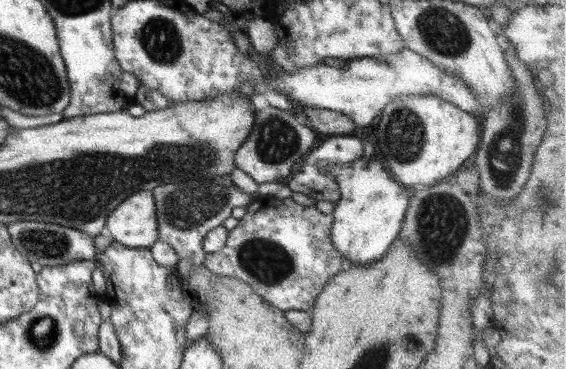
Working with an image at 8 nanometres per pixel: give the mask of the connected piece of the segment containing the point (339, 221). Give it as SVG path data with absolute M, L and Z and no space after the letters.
M363 157L349 164L323 162L322 170L328 170L337 182L340 199L336 202L331 225L331 242L343 258L355 264L379 262L397 240L401 222L405 218L412 190L398 184L381 161Z

